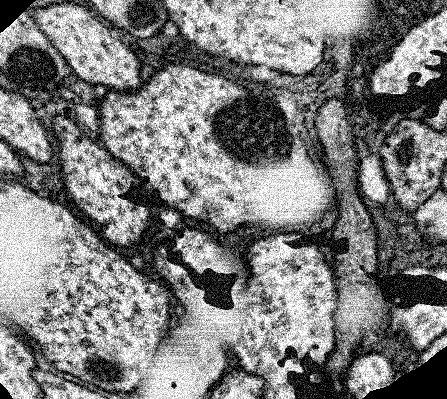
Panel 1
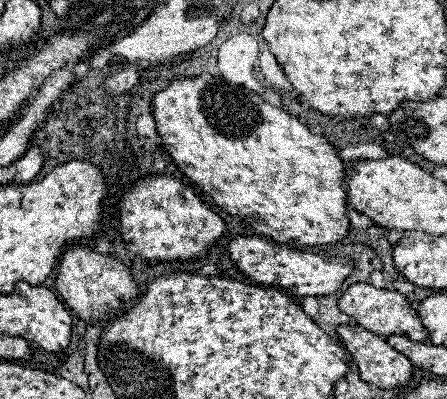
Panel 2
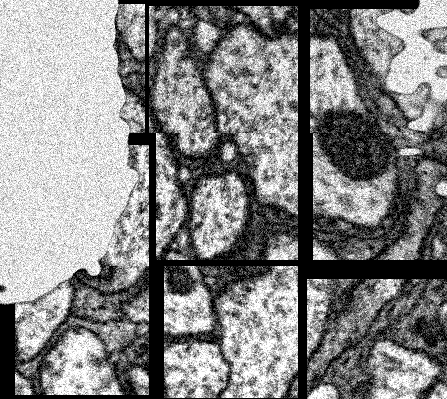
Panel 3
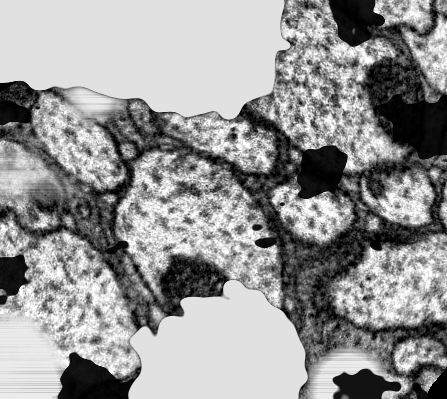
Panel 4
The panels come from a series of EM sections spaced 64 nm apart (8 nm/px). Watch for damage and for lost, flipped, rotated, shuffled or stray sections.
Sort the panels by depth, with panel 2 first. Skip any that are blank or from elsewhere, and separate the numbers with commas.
2, 4, 3, 1

